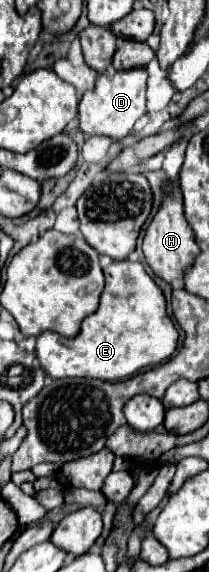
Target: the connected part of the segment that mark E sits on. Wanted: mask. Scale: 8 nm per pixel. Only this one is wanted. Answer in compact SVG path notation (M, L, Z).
M112 261L104 269L104 275L106 287L100 297L100 307L82 321L82 331L76 337L68 339L54 331L44 331L36 337L36 357L48 377L120 381L144 367L164 363L174 353L178 331L166 313L162 289L146 273L144 265L138 261Z

